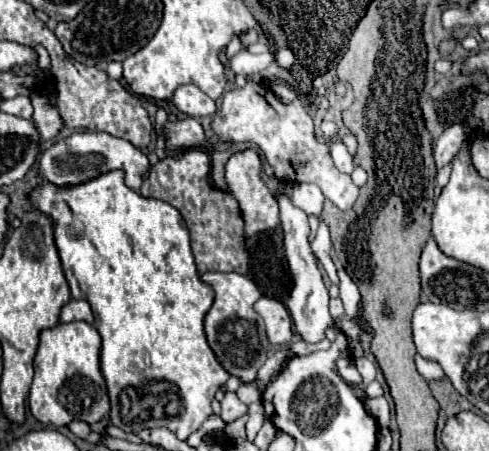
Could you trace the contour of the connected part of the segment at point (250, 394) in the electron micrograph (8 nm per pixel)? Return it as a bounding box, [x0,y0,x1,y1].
[237,384,259,404]

